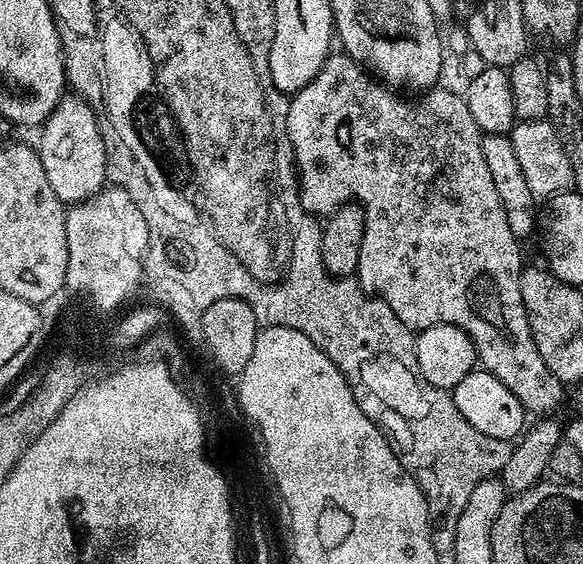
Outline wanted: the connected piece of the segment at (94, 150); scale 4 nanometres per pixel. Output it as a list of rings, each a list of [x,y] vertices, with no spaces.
[[[76,94],[62,96],[55,110],[40,125],[40,132],[41,141],[35,144],[37,157],[43,162],[43,171],[47,173],[47,182],[51,182],[51,190],[55,190],[62,204],[72,206],[106,187],[106,133],[98,124],[93,107],[85,99]]]

